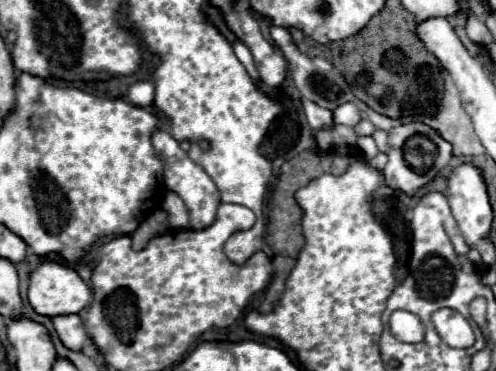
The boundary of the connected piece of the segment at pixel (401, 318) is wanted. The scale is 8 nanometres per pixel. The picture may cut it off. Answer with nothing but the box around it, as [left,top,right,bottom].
[389,311,425,343]

